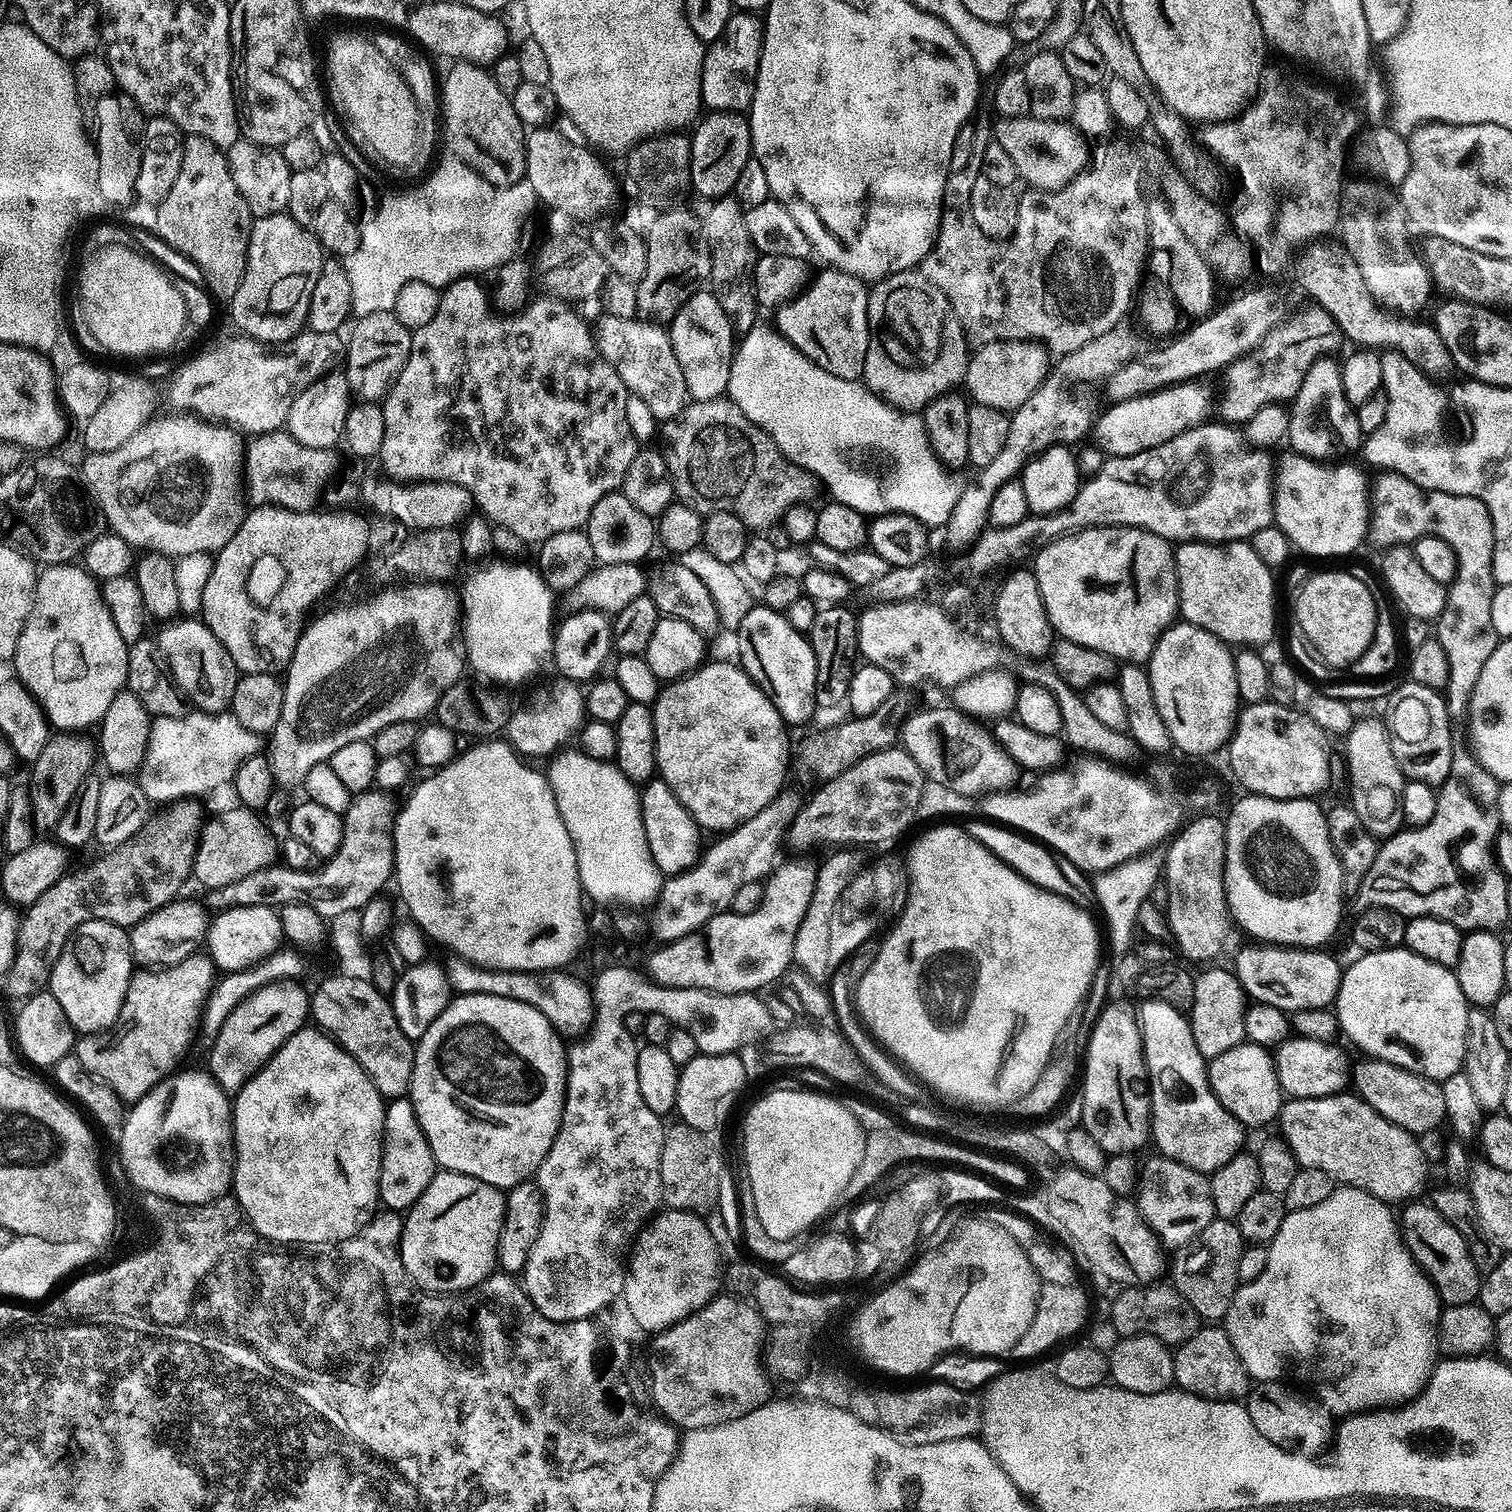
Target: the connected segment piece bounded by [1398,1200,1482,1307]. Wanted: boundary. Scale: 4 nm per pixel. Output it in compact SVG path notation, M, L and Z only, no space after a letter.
M1416 1200L1407 1203L1398 1216L1401 1236L1419 1266L1431 1278L1441 1301L1447 1306L1473 1304L1479 1299L1482 1273L1470 1256L1469 1247L1458 1230L1442 1218L1431 1203Z

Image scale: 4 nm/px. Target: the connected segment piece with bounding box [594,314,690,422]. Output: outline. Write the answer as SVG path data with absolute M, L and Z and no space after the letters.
M601 315L601 320L594 324L596 349L618 370L618 378L628 387L631 395L642 398L647 408L654 414L657 422L673 420L675 416L683 412L684 405L689 403L690 397L686 390L686 380L682 378L682 368L678 366L678 358L674 358L674 346L670 342L667 331L659 323L647 322L642 318L631 320L630 318L614 318L613 316Z

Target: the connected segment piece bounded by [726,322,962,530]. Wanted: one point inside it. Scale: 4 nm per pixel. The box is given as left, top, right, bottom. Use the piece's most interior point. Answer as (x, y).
(874, 458)

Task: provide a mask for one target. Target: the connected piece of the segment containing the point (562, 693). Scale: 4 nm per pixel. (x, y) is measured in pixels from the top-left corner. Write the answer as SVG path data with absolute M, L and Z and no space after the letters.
M561 676L555 679L537 692L532 704L518 711L515 709L509 715L504 734L519 755L549 757L561 751L567 745L565 743L571 737L573 739L585 723L583 689L573 680Z

